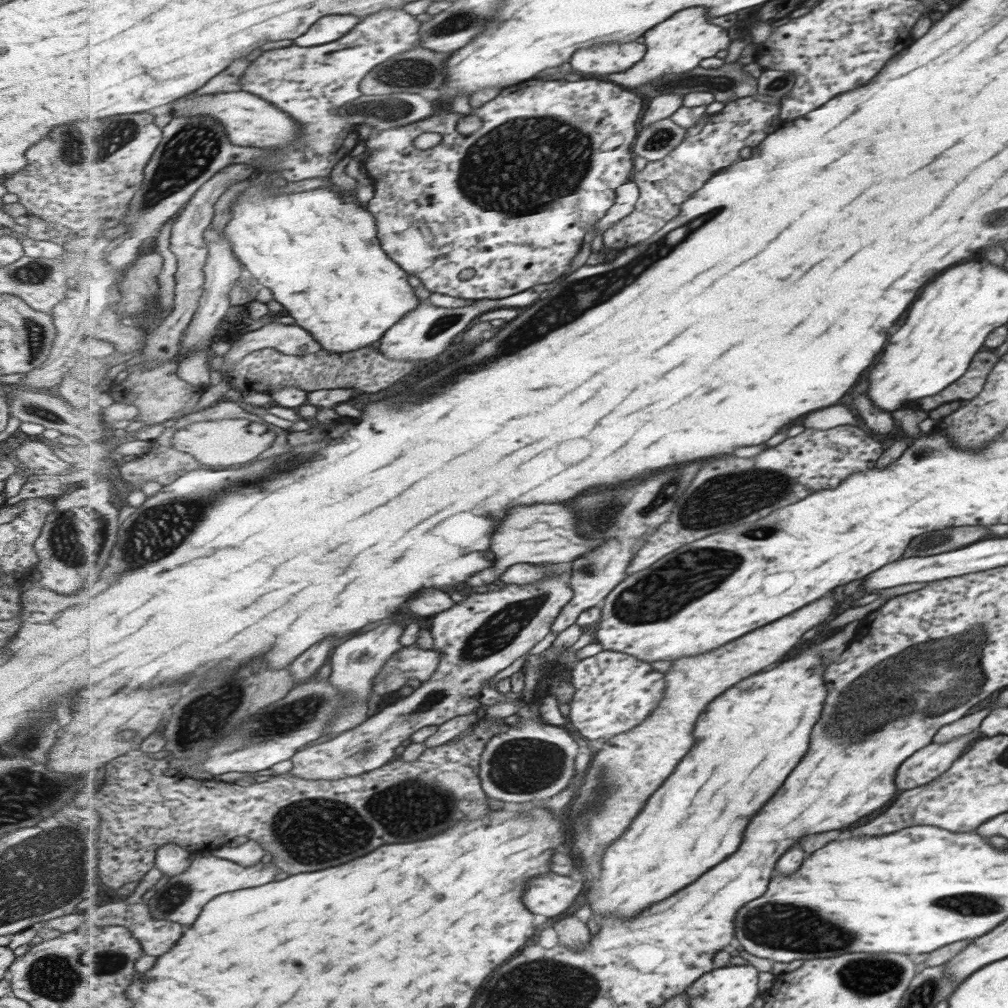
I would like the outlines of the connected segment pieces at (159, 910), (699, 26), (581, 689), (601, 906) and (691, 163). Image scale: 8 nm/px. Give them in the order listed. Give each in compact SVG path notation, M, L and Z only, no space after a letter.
M213 854L203 857L197 856L191 864L191 868L183 874L178 874L175 878L170 878L168 883L147 901L150 906L153 918L165 918L165 920L175 920L181 924L193 924L197 916L201 914L203 906L213 900L213 896L233 892L233 890L243 890L243 888L253 888L261 886L267 882L274 882L275 876L281 870L274 864L273 860L268 864L257 864L251 868L245 868Z
M687 8L677 16L661 22L656 28L646 32L643 42L648 46L647 56L635 64L627 72L619 76L609 76L611 82L621 82L625 88L639 88L641 84L650 83L652 80L668 75L669 73L683 74L700 66L702 60L713 58L731 46L731 38L727 29L711 22L707 8Z
M604 650L595 656L581 659L571 674L576 695L570 703L570 722L583 738L595 740L595 742L599 738L608 740L622 732L633 730L641 722L645 722L661 704L666 693L665 673L658 672L650 663L641 660L640 657L628 655L624 652Z
M809 648L799 656L773 666L769 672L757 672L757 676L741 680L735 690L715 698L705 709L705 716L701 715L701 724L697 724L695 748L685 756L685 760L681 760L677 772L673 772L665 782L665 788L649 800L649 806L645 806L645 812L641 812L633 828L629 828L625 840L621 838L605 854L605 868L597 887L599 898L587 901L599 920L611 914L621 920L635 918L641 910L693 884L707 870L739 850L749 818L771 798L809 748L811 726L819 720L823 700L827 696L825 686L821 686L821 676L821 656L815 648Z
M752 96L731 101L725 104L722 110L723 112L709 115L708 120L711 120L711 122L707 121L700 133L686 136L684 141L679 146L676 146L666 157L661 160L648 161L644 169L632 175L635 176L632 179L640 188L640 200L637 203L637 210L633 211L627 218L620 220L613 228L609 228L604 234L605 247L618 253L649 240L651 236L655 236L669 220L679 216L683 202L688 202L689 198L693 198L693 194L701 190L719 170L729 168L735 162L739 162L743 148L757 146L767 134L777 130L773 126L779 124L777 120L779 120L780 106L754 100Z

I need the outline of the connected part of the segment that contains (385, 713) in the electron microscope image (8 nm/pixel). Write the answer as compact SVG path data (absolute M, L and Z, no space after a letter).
M561 576L547 577L535 584L522 584L521 588L517 584L505 584L501 590L495 590L495 592L473 594L465 598L461 604L455 604L453 608L437 614L430 633L433 634L436 650L441 651L443 656L435 676L427 680L427 684L417 688L417 692L413 694L409 694L409 691L405 692L396 701L387 704L359 726L324 743L297 752L291 759L293 767L290 773L299 778L321 781L359 776L384 767L395 760L399 756L401 744L409 740L417 730L425 726L441 726L449 722L451 718L475 713L477 708L482 706L478 697L485 683L493 676L497 676L501 670L505 670L507 666L511 666L517 658L525 656L531 648L535 648L552 631L552 626L560 618L561 611L572 602L575 595L572 585Z

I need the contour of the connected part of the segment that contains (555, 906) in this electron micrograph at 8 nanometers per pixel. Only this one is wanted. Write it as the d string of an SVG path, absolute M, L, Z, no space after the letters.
M555 872L541 874L533 878L527 886L529 888L525 890L525 906L533 914L543 914L549 918L567 912L577 900L577 894L581 896L583 892L581 880L559 876Z

